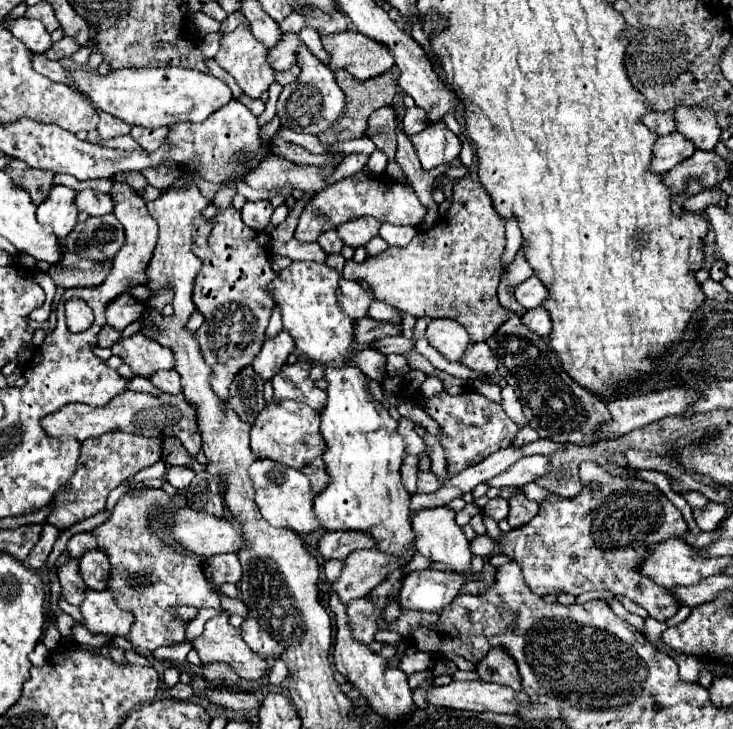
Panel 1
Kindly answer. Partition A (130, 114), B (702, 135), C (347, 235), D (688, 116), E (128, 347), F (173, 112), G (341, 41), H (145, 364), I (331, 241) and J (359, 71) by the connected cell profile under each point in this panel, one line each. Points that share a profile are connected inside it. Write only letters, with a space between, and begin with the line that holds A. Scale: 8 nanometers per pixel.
A F
B D
C
E H
G J
I

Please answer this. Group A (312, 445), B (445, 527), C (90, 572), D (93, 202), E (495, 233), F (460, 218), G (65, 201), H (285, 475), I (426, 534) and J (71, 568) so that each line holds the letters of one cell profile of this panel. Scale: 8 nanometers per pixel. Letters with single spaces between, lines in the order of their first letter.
A
B I
C
D
E F
G
H
J

